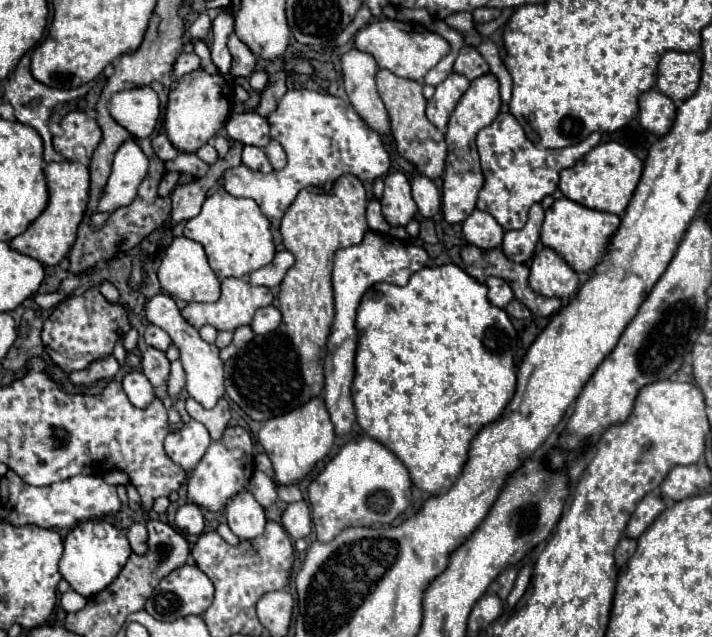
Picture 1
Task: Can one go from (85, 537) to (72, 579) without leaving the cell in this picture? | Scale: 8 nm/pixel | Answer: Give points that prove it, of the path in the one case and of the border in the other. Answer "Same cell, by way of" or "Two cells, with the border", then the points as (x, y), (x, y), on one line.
Same cell, by way of (80, 571)

